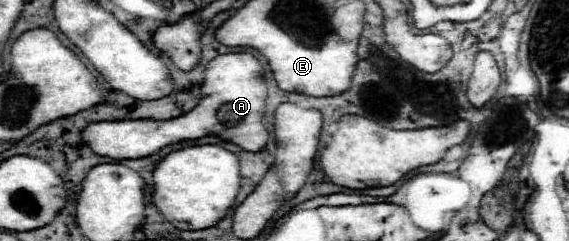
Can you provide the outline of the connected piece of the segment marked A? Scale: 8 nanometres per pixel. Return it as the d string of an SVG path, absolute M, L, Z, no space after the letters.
M226 53L214 57L204 71L204 81L200 93L208 93L200 103L174 119L154 121L154 119L122 119L122 121L98 121L90 123L82 131L84 143L102 157L114 161L122 159L140 159L156 153L158 149L186 141L198 139L204 135L216 135L224 141L236 143L244 151L262 151L264 149L264 125L260 123L264 115L266 101L266 83L262 79L262 65L250 53Z

